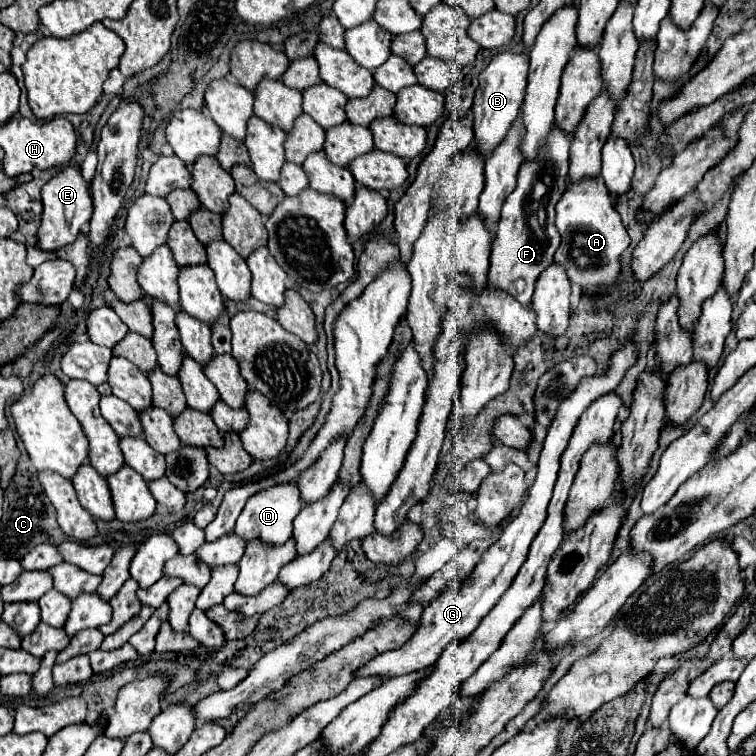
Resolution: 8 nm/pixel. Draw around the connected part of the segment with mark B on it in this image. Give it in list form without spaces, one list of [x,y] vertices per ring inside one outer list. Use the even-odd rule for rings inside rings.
[[[499,52],[491,58],[487,68],[479,74],[479,88],[473,100],[475,114],[475,136],[481,154],[489,154],[507,134],[511,122],[519,116],[519,108],[523,104],[525,88],[527,88],[527,70],[529,70],[529,52]]]

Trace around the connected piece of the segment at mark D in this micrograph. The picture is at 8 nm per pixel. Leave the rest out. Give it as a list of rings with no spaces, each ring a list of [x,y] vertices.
[[[297,482],[271,486],[267,490],[261,490],[261,492],[253,494],[247,500],[243,512],[237,518],[237,524],[235,524],[233,532],[243,536],[247,542],[255,540],[255,538],[261,538],[267,544],[283,544],[283,540],[287,540],[293,534],[293,518],[299,514],[301,508],[303,508],[303,500],[301,500]]]

